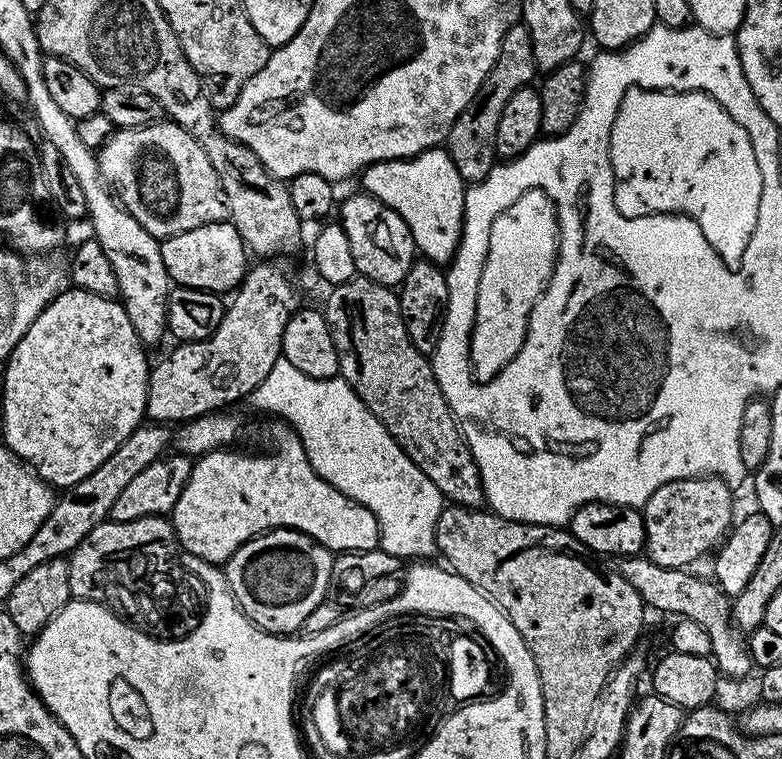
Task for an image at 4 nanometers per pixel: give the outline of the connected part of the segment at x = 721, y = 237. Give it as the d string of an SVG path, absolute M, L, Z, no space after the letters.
M657 88L626 90L612 127L612 178L614 202L616 209L622 215L652 216L655 212L670 212L690 216L694 222L698 222L702 234L720 256L720 261L729 266L739 265L746 246L754 234L754 226L758 222L758 206L762 198L762 170L758 170L758 158L754 158L754 146L750 146L750 134L746 134L743 124L734 122L734 118L726 114L726 110L713 96L708 96L705 92L663 92Z

